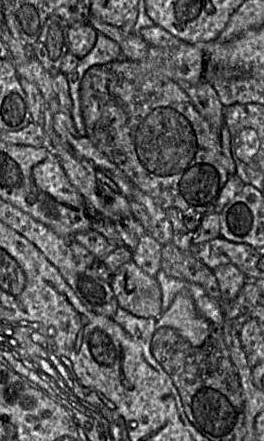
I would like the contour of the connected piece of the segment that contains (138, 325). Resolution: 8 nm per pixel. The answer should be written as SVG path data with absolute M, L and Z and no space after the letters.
M119 307L112 319L140 345L145 360L160 373L167 387L169 389L170 387L175 387L171 378L156 361L151 352L151 340L157 330L157 318L137 317Z

